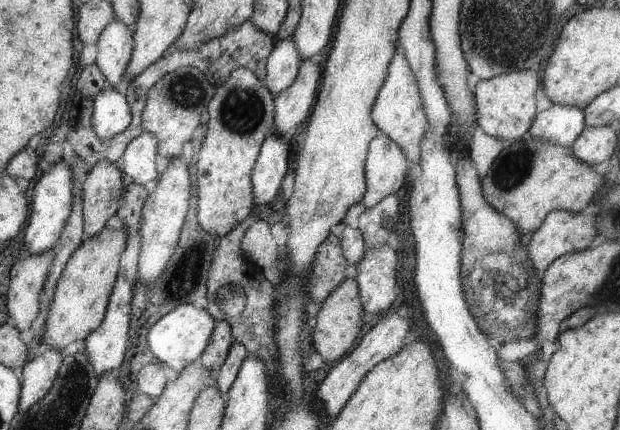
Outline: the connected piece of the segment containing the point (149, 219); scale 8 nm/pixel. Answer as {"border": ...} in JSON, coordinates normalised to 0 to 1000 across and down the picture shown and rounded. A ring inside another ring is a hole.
{"border":[[[276,367],[269,391],[260,402],[255,430],[245,449],[239,449],[229,484],[231,519],[223,535],[227,549],[223,626],[216,642],[224,642],[237,665],[250,660],[256,642],[263,640],[277,602],[282,572],[289,563],[289,535],[297,526],[302,502],[302,460],[308,442],[308,409],[302,386],[290,367]]]}

